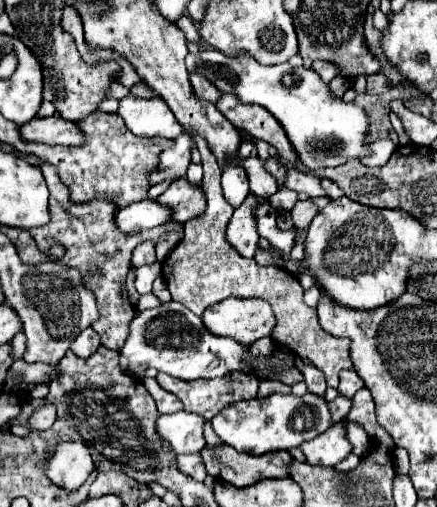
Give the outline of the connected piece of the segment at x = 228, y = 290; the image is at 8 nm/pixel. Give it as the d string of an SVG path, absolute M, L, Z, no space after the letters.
M196 134L192 138L202 154L202 192L206 198L206 210L198 218L192 218L184 224L182 242L162 262L162 276L172 294L172 300L184 304L200 317L208 306L214 306L230 296L266 300L276 316L276 324L270 332L272 342L282 348L288 348L294 356L318 366L326 376L326 384L338 388L338 372L354 368L350 360L350 340L334 338L322 330L322 326L318 324L316 308L304 304L304 290L290 272L278 266L260 266L254 258L242 258L226 242L226 226L232 218L234 208L222 196L220 166L212 150L206 146L204 138L198 138Z

